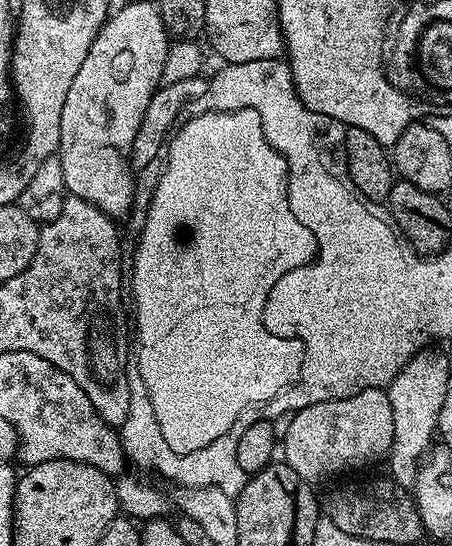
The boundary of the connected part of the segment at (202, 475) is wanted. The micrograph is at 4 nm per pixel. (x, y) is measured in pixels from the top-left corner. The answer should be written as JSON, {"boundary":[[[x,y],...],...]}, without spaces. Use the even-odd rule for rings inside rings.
{"boundary":[[[134,366],[126,372],[126,383],[130,392],[130,410],[122,425],[122,443],[124,453],[129,461],[141,464],[144,468],[157,468],[168,480],[177,480],[180,486],[200,488],[200,480],[208,480],[208,460],[212,456],[204,456],[200,448],[190,454],[174,454],[170,446],[162,438],[162,430],[158,430],[158,422],[154,418],[154,406],[150,406],[150,398],[146,394],[146,386],[142,382],[142,374]]]}

